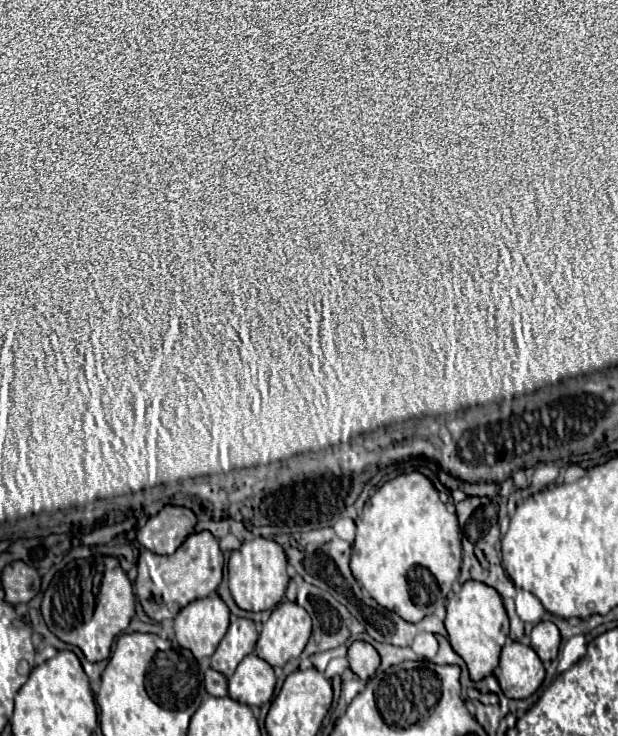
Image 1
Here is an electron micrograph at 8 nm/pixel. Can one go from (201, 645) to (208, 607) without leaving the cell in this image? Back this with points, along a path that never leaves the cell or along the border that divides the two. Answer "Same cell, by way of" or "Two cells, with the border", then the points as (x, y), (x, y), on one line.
Same cell, by way of (204, 628)

